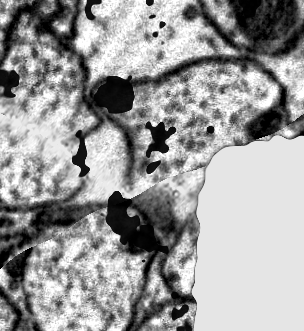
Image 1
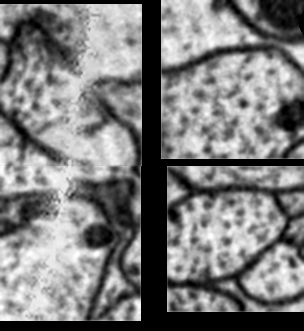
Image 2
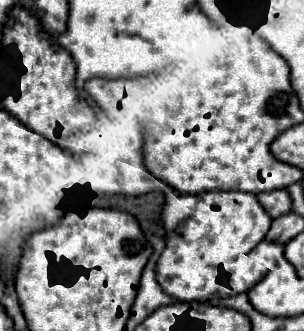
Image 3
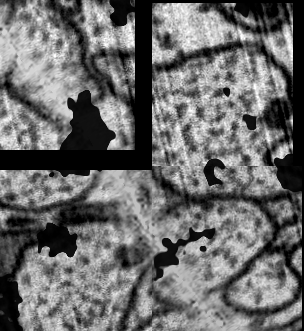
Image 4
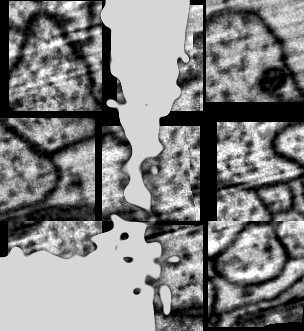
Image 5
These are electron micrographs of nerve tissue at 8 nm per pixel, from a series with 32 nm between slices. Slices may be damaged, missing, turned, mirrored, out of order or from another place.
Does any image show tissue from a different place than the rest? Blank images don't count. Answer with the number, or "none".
none

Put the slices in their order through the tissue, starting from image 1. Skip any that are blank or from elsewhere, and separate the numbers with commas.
1, 2, 3, 4, 5

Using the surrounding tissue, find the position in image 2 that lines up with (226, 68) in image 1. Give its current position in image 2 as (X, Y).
(250, 58)

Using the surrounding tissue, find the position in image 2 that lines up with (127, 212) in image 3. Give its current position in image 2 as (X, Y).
(96, 200)

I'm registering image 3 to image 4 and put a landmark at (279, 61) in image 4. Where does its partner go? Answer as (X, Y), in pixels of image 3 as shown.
(279, 49)

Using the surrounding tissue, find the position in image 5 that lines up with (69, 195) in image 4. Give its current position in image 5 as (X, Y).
(33, 196)

